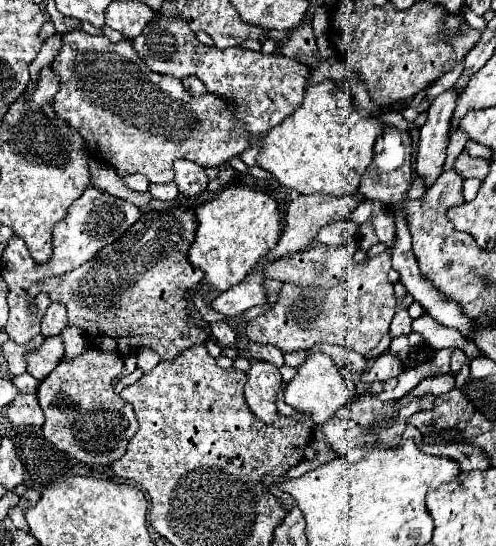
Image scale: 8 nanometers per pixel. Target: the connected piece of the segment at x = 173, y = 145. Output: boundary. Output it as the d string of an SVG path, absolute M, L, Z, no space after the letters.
M73 30L71 34L63 34L63 48L51 66L61 78L61 90L55 96L57 114L87 140L91 158L107 162L121 172L139 172L153 184L165 184L173 180L173 162L177 158L191 160L203 168L219 168L249 148L249 132L239 120L241 114L233 100L209 92L191 96L181 80L151 72L137 58L131 40L111 42L103 34L91 36L83 30Z

